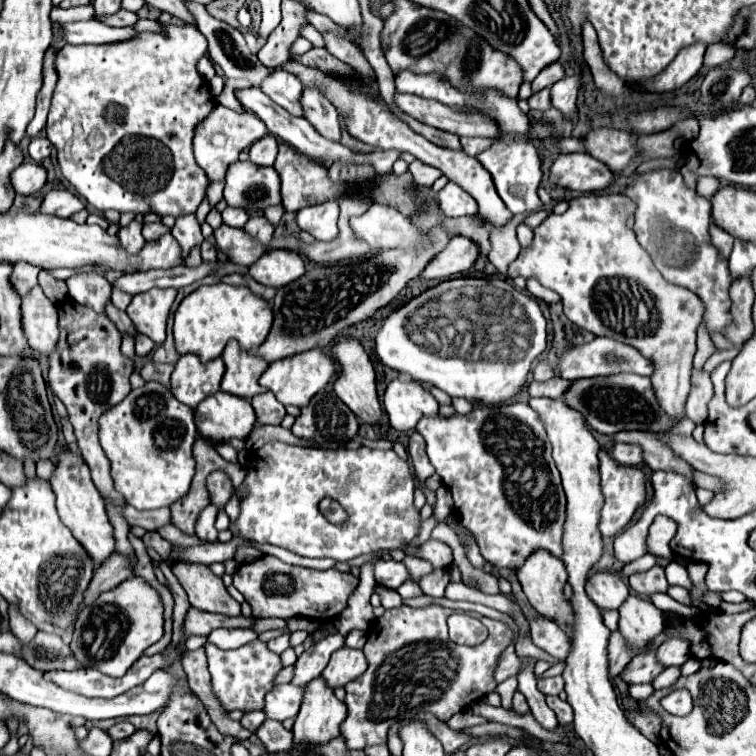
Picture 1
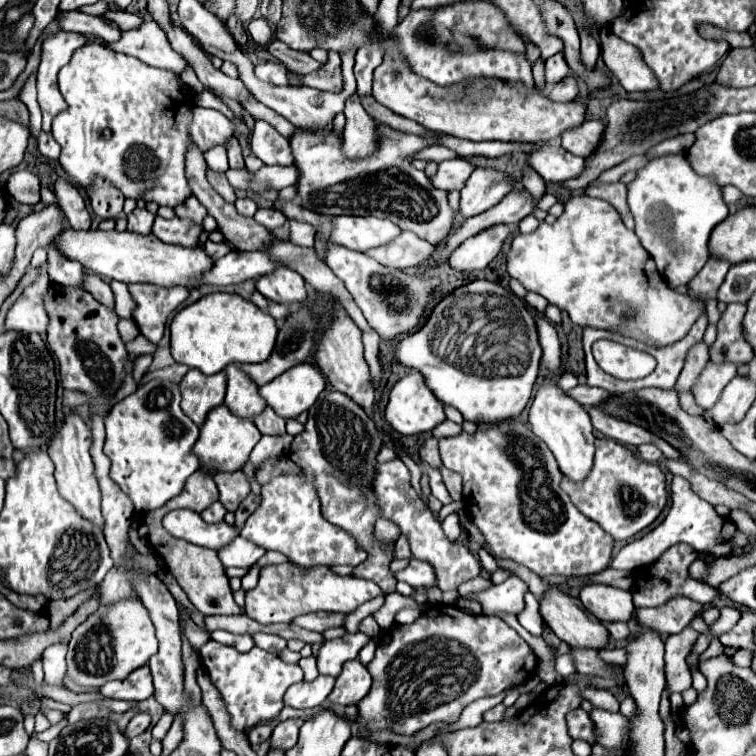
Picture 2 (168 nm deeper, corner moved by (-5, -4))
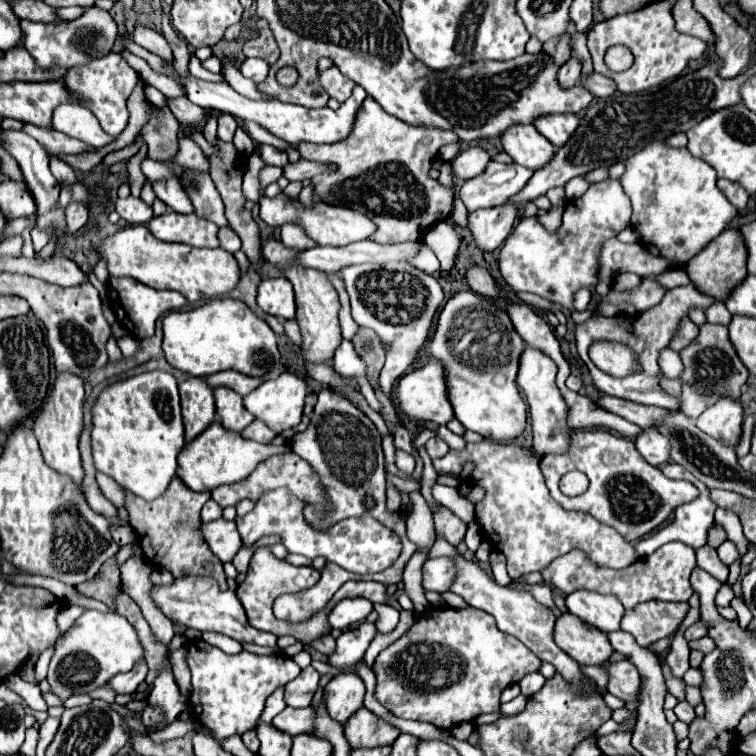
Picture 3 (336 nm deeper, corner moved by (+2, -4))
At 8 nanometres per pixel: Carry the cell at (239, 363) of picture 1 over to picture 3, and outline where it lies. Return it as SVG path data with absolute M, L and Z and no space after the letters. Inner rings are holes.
M214 388L214 400L216 400L218 422L226 430L242 432L254 420L254 416L244 410L242 396L232 392L230 388Z

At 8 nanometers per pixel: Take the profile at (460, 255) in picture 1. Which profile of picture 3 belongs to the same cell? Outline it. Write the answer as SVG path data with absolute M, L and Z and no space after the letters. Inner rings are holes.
M508 202L500 208L476 210L470 214L470 232L480 250L492 252L496 250L514 228L514 220L518 216L518 208Z

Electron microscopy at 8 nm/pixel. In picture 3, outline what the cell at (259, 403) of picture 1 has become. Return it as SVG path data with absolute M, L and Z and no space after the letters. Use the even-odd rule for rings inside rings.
M254 420L248 428L244 428L242 432L240 432L244 438L248 438L248 440L256 440L256 442L260 442L260 444L270 444L272 442L272 438L276 436L268 426L264 426L260 420Z

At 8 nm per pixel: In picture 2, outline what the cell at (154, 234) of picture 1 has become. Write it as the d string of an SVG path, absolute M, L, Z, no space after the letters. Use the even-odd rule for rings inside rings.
M161 216L155 218L153 224L153 234L167 242L167 244L179 244L179 246L197 246L199 234L203 230L199 226L195 226L189 220L181 220L181 218L173 218L173 220L165 220Z

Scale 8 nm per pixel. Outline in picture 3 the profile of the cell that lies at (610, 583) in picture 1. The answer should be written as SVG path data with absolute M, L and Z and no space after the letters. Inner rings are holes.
M576 590L566 596L568 612L578 616L588 626L602 630L604 634L620 628L620 620L624 616L624 606L616 600L616 596L604 596L590 590Z

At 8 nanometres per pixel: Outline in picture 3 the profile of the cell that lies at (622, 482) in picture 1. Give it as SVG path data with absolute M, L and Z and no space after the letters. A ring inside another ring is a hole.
M572 430L568 448L570 450L564 454L548 454L540 460L540 470L552 498L566 510L582 510L592 514L596 520L618 530L628 542L650 534L666 522L680 504L692 502L700 494L698 488L686 480L666 478L660 468L642 458L630 438L616 436L610 430ZM570 470L580 470L590 478L588 490L574 498L564 496L558 488L560 478Z

